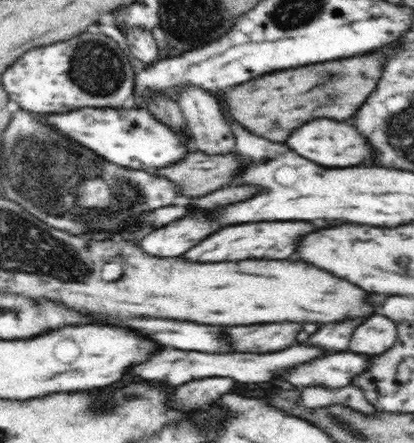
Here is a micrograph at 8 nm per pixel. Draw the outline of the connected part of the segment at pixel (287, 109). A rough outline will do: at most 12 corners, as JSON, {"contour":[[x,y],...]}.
{"contour":[[390,44],[264,74],[226,102],[252,134],[286,142],[314,118],[352,118]]}

